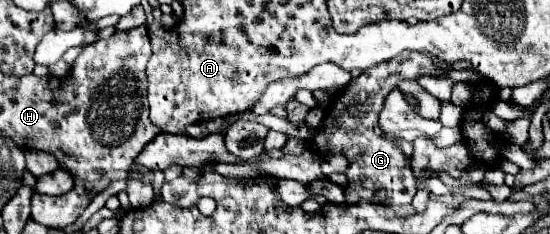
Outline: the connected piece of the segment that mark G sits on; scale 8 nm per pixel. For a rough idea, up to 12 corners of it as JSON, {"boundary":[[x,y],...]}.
{"boundary":[[407,51],[339,91],[341,109],[309,127],[309,149],[343,155],[347,203],[415,213],[415,177],[379,113],[405,79],[441,77]]}

